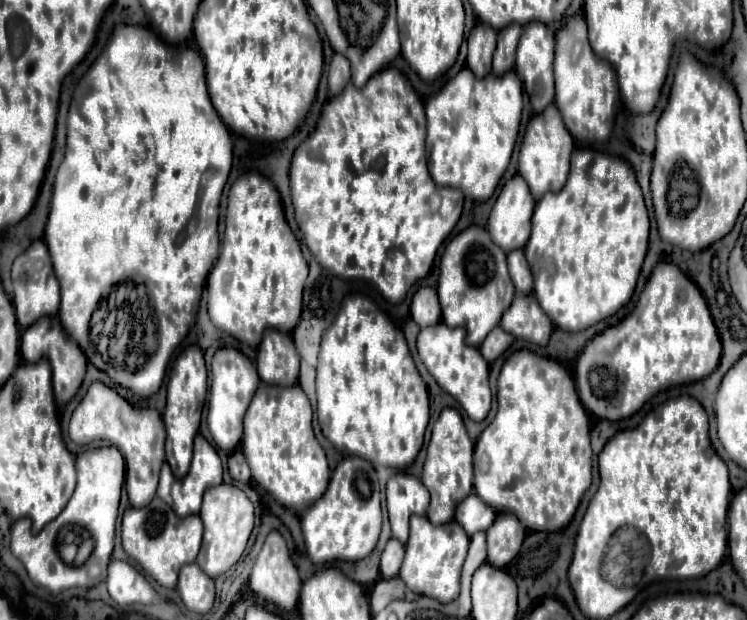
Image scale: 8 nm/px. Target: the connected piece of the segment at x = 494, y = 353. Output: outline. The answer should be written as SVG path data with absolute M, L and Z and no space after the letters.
M495 326L487 334L487 338L485 338L485 342L481 344L479 350L481 350L481 354L487 362L493 362L495 358L499 358L511 346L511 342L513 342L513 336L505 334L505 330L501 330L501 326Z

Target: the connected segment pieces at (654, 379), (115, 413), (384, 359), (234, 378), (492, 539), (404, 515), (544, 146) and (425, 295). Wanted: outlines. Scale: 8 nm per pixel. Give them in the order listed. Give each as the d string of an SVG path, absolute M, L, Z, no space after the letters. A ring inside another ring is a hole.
M659 262L653 268L653 274L647 286L641 292L635 310L623 322L619 322L617 326L609 326L607 330L603 330L601 334L597 334L585 344L583 352L577 358L577 370L575 370L577 392L579 392L583 406L597 418L621 420L621 418L635 414L653 394L671 385L697 382L709 376L717 368L719 356L721 356L721 342L719 342L717 328L713 326L713 318L709 314L709 308L701 290L675 264ZM593 366L607 366L615 370L617 374L617 396L615 398L605 400L605 398L595 396L589 384L589 370Z
M93 382L71 414L69 438L75 444L87 444L93 440L109 440L125 458L125 486L131 506L147 506L157 490L157 478L165 460L165 424L155 410L137 410L123 396L103 382Z
M351 296L343 302L335 322L325 330L317 364L317 420L323 436L343 452L361 456L369 462L405 468L421 446L429 422L429 396L421 380L403 332L387 318L387 314L367 296Z
M219 348L211 360L211 392L209 392L209 412L207 412L207 426L215 440L215 444L225 450L233 452L243 436L243 416L245 410L259 386L259 374L255 364L243 356L235 348Z
M503 512L487 530L487 562L495 568L505 568L519 552L525 538L525 528L515 514Z
M405 472L393 474L387 480L387 508L393 538L405 544L409 536L409 518L413 514L425 516L429 508L429 492L421 486L419 478Z
M549 104L541 114L535 114L525 130L525 138L519 152L519 174L529 184L529 190L535 200L541 200L545 192L561 190L569 174L569 158L573 152L573 138L561 120L561 114L555 104Z
M423 286L413 294L411 316L421 328L441 322L441 306L439 306L439 298L437 298L435 288Z

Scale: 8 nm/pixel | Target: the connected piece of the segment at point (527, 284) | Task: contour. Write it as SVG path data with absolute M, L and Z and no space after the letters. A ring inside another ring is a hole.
M511 250L507 254L507 262L509 262L509 274L513 278L517 292L531 294L533 292L533 276L531 276L531 270L529 270L523 250Z

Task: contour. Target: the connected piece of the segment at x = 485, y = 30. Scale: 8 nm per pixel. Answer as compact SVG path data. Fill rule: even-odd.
M475 24L469 38L469 54L467 54L467 66L477 74L477 78L483 78L491 72L491 56L497 42L497 30L485 24Z

